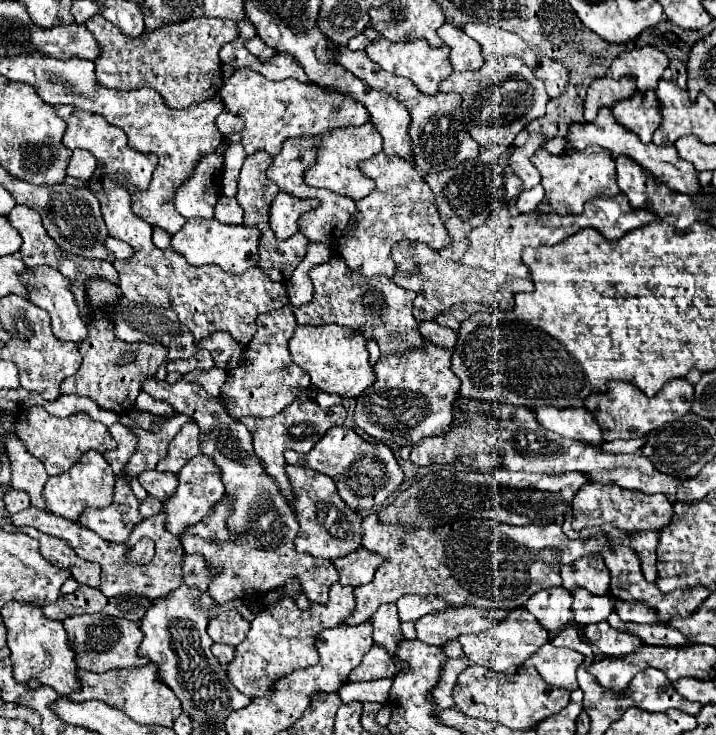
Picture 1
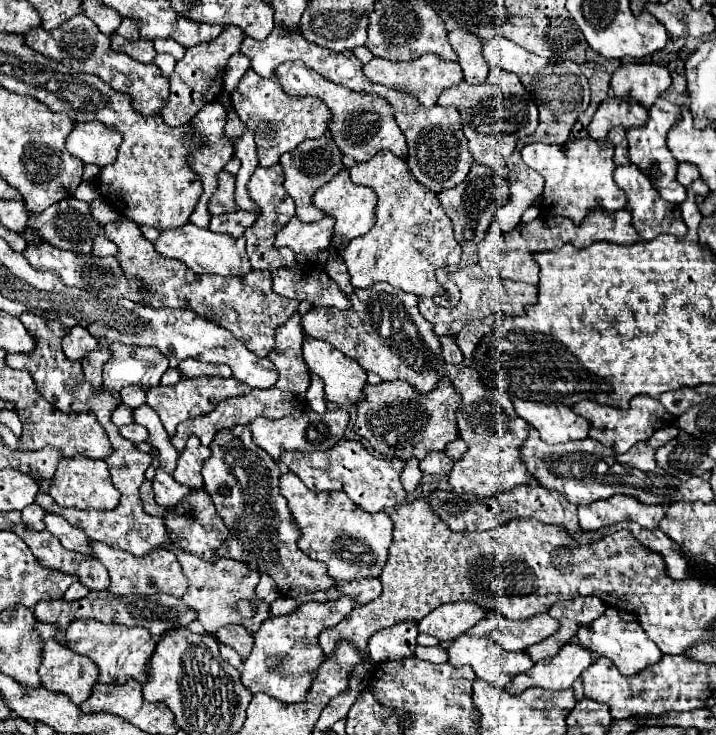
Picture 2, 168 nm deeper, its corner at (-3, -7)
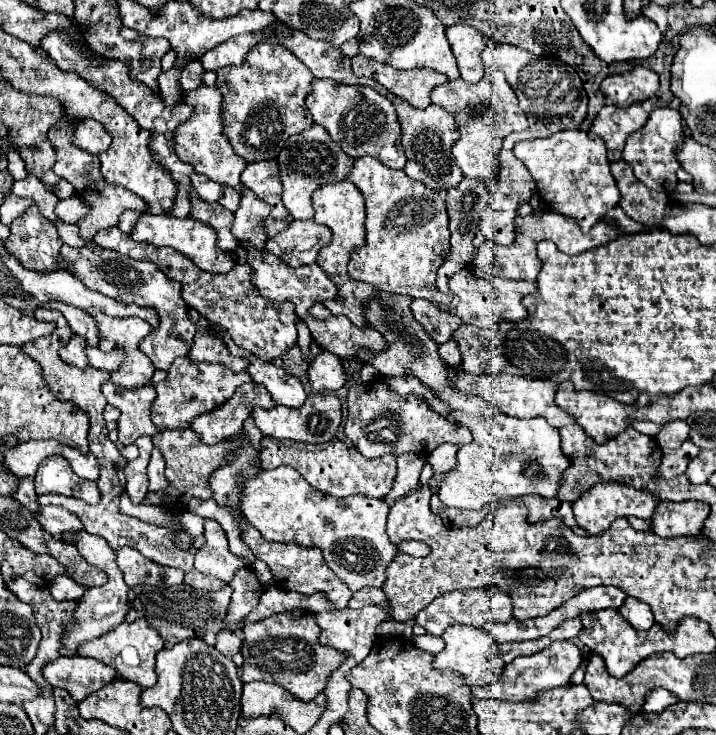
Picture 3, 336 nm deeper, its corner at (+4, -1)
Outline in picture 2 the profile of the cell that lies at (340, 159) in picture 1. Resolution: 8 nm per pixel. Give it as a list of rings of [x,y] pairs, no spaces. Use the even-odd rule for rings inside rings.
[[[341,169],[339,175],[335,175],[327,185],[323,185],[315,195],[313,195],[313,203],[315,207],[319,207],[325,215],[331,215],[335,219],[335,231],[333,231],[333,239],[329,245],[329,259],[325,261],[323,269],[325,273],[347,293],[351,295],[355,289],[349,283],[349,273],[347,267],[343,263],[343,251],[347,247],[347,243],[363,233],[367,233],[373,223],[375,223],[375,203],[377,203],[377,195],[369,189],[369,187],[361,187],[361,185],[353,185],[353,181],[349,179],[349,169]]]

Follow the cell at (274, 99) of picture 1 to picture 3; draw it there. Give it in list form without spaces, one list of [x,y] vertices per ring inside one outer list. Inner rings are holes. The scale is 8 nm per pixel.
[[[276,43],[258,45],[256,49],[252,49],[252,53],[248,53],[244,65],[240,65],[240,67],[218,69],[216,87],[224,95],[222,115],[224,115],[224,123],[226,123],[226,135],[230,139],[230,145],[234,147],[236,155],[244,157],[246,163],[276,159],[288,137],[300,133],[302,129],[312,127],[314,121],[312,121],[312,117],[308,117],[308,109],[304,105],[304,101],[312,89],[310,85],[312,85],[312,73],[308,73],[308,69],[304,65],[300,65],[300,61],[296,61],[296,57],[288,49],[284,49],[282,45],[276,45]]]

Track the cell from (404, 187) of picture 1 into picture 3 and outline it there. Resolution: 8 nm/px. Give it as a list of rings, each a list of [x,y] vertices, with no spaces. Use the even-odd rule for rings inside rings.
[[[368,155],[354,159],[346,179],[364,193],[368,213],[366,243],[358,247],[348,261],[350,277],[390,293],[450,305],[452,301],[440,301],[444,293],[436,287],[436,269],[444,263],[444,257],[450,251],[448,215],[440,193],[410,179],[402,169],[390,169]]]

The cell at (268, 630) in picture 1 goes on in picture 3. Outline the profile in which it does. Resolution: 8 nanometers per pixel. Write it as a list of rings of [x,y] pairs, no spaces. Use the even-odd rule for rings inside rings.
[[[286,611],[256,623],[248,623],[242,629],[244,665],[240,679],[244,683],[248,681],[276,683],[302,701],[314,699],[324,689],[324,681],[330,677],[330,673],[336,671],[338,665],[344,661],[344,653],[326,651],[318,643],[320,627],[314,619],[316,617],[308,611]]]

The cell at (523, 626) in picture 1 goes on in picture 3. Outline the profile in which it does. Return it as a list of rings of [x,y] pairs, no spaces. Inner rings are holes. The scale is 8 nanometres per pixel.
[[[452,625],[442,633],[442,639],[446,643],[444,651],[438,653],[432,661],[436,669],[450,669],[454,673],[464,675],[468,685],[488,685],[496,677],[500,677],[504,669],[504,661],[500,657],[500,651],[494,643],[494,639],[484,629],[476,629],[470,625]]]

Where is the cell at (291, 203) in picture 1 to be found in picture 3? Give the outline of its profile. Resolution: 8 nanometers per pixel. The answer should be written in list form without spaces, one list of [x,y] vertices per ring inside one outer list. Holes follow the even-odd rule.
[[[292,221],[288,229],[266,241],[266,251],[280,257],[290,267],[300,267],[316,261],[318,251],[328,245],[332,233],[326,225],[314,221]]]

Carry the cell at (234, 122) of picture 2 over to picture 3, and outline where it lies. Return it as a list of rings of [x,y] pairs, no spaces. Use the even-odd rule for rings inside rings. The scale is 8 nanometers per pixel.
[[[202,85],[196,91],[188,91],[184,95],[188,105],[196,105],[196,113],[192,119],[184,121],[180,129],[176,129],[176,153],[182,161],[188,161],[196,173],[204,173],[216,183],[230,185],[240,191],[240,173],[246,167],[246,161],[234,153],[228,137],[224,135],[224,117],[222,117],[222,93],[216,87]]]

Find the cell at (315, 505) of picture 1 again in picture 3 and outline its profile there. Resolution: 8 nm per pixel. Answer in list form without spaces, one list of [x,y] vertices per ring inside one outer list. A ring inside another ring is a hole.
[[[280,467],[274,471],[262,471],[258,477],[248,479],[242,509],[248,521],[268,541],[298,543],[302,547],[320,549],[326,565],[344,585],[348,585],[350,591],[372,585],[382,587],[386,581],[384,571],[396,555],[396,547],[386,535],[390,507],[384,499],[368,499],[364,495],[336,499],[312,489],[296,469]]]

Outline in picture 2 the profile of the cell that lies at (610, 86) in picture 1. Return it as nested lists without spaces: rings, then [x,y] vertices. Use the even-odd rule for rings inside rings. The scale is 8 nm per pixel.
[[[609,97],[603,105],[599,105],[593,121],[587,127],[591,139],[605,139],[613,127],[643,127],[649,119],[647,109],[633,99],[617,99]]]

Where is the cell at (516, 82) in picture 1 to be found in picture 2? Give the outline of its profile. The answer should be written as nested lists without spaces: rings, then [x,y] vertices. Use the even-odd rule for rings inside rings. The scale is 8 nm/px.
[[[493,69],[485,83],[469,85],[461,81],[457,87],[445,89],[439,95],[439,105],[455,107],[463,119],[463,133],[467,137],[467,147],[477,165],[501,169],[505,167],[505,159],[513,153],[517,141],[521,137],[529,137],[537,129],[537,105],[533,97],[525,91],[517,75],[511,75],[503,69]]]

